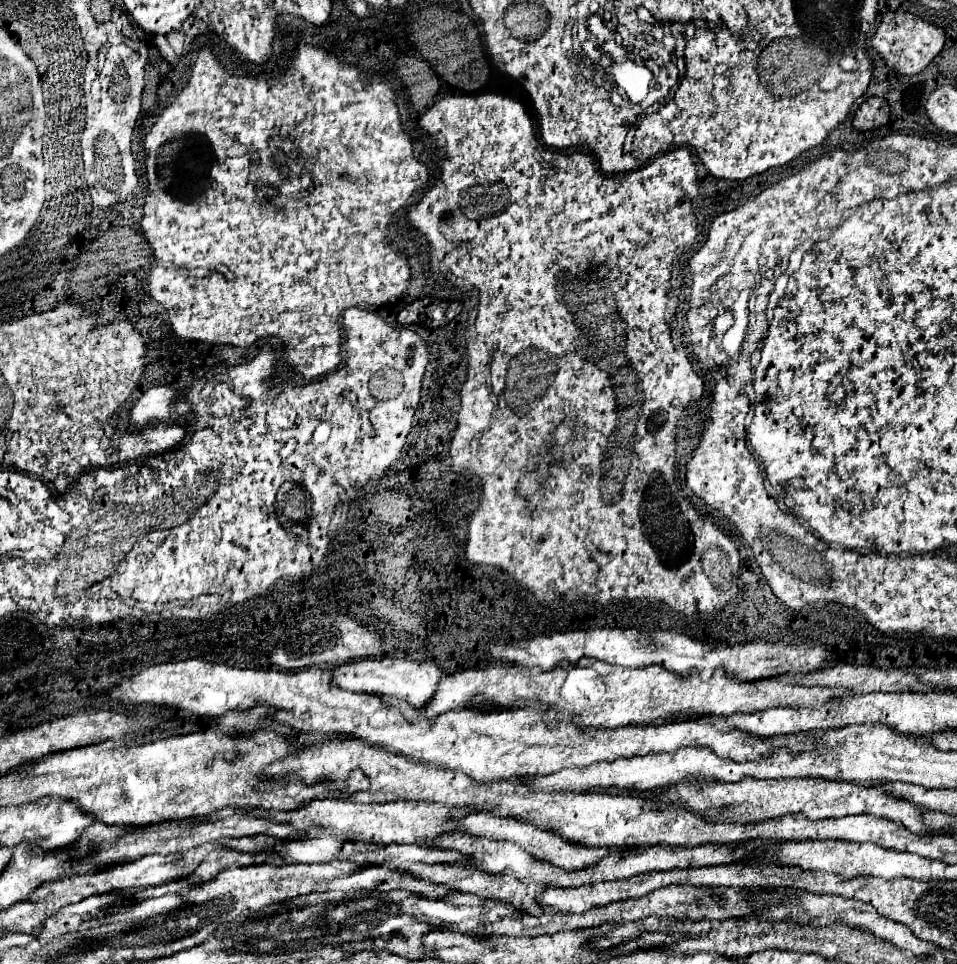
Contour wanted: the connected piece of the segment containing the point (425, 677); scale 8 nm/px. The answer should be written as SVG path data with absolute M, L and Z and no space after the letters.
M362 659L332 669L336 685L346 691L368 691L378 695L390 695L410 703L412 707L424 707L436 693L438 683L446 673L434 661L414 661L414 659Z

